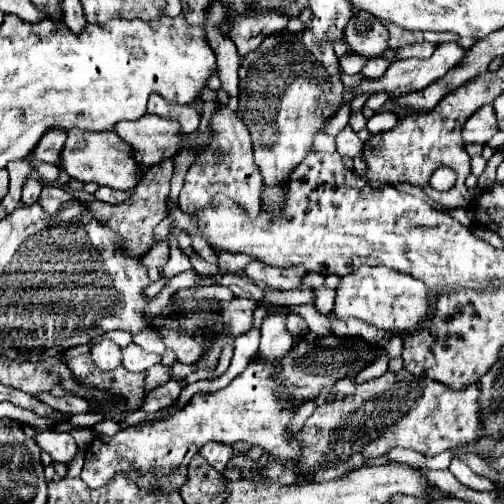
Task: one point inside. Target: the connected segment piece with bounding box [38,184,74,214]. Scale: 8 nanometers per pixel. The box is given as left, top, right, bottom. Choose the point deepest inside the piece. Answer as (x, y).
(52, 196)

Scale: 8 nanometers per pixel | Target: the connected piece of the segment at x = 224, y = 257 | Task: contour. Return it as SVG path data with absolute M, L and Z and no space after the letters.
M222 252L218 256L218 266L222 272L232 272L232 274L238 274L244 270L244 266L250 262L252 258L250 256L244 256L244 254L232 254L232 252Z

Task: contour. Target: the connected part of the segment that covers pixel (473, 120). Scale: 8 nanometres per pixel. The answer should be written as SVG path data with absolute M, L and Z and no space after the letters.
M484 106L480 110L476 110L462 128L462 140L466 144L486 144L494 134L498 132L496 126L496 116L494 116L494 108L492 106Z

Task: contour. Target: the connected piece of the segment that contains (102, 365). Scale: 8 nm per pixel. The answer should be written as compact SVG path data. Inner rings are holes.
M104 338L100 344L94 344L92 346L92 364L96 364L100 370L112 370L112 368L118 368L122 362L122 352L120 352L120 346L116 346L112 340Z

